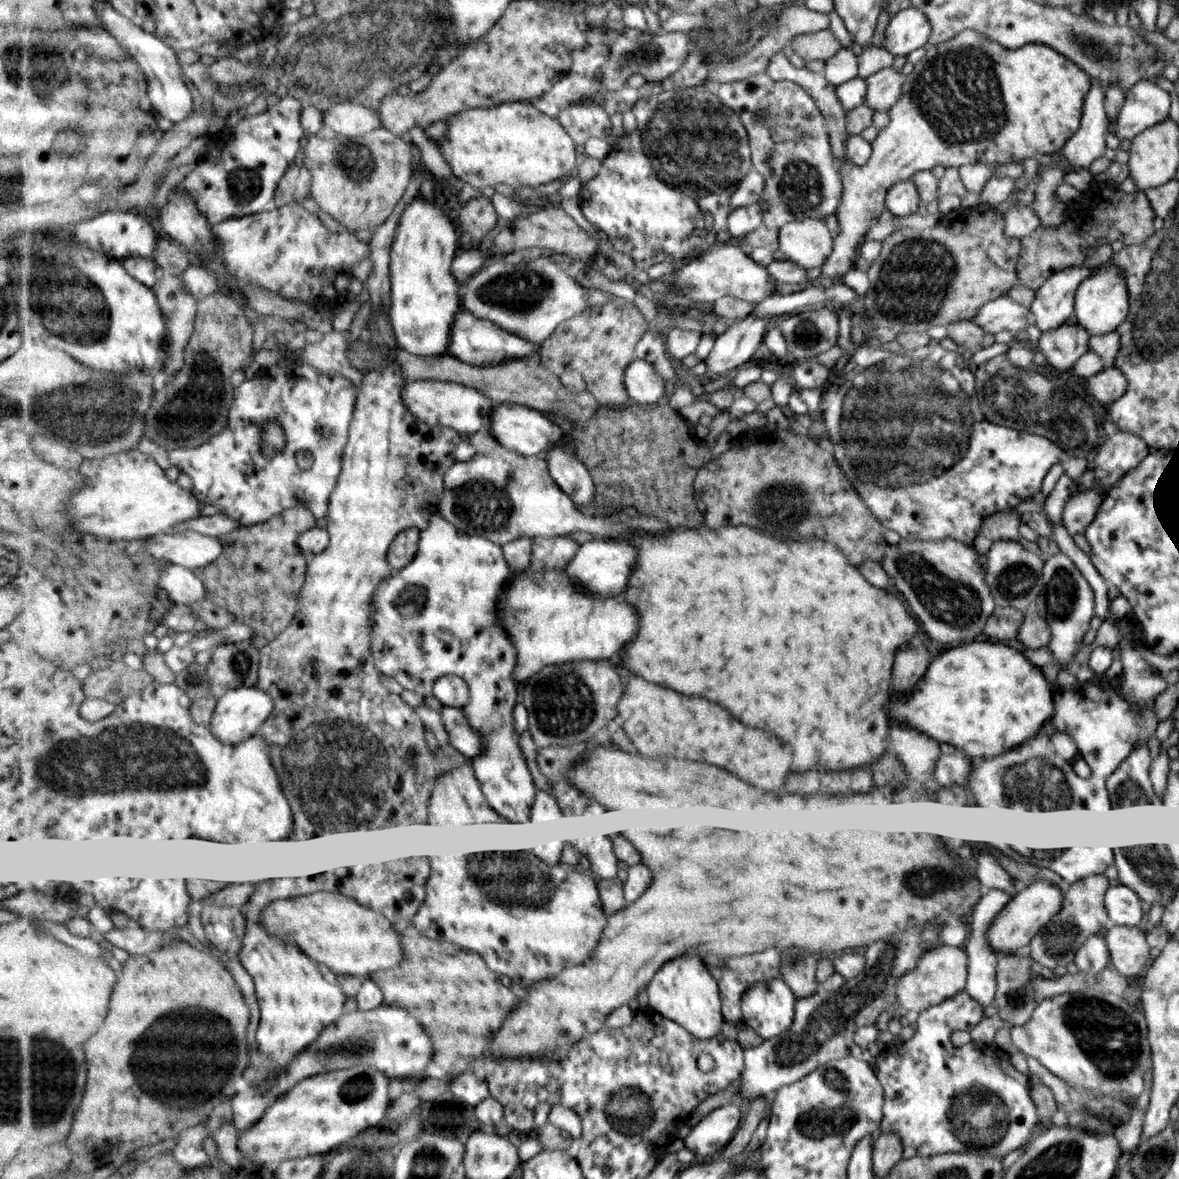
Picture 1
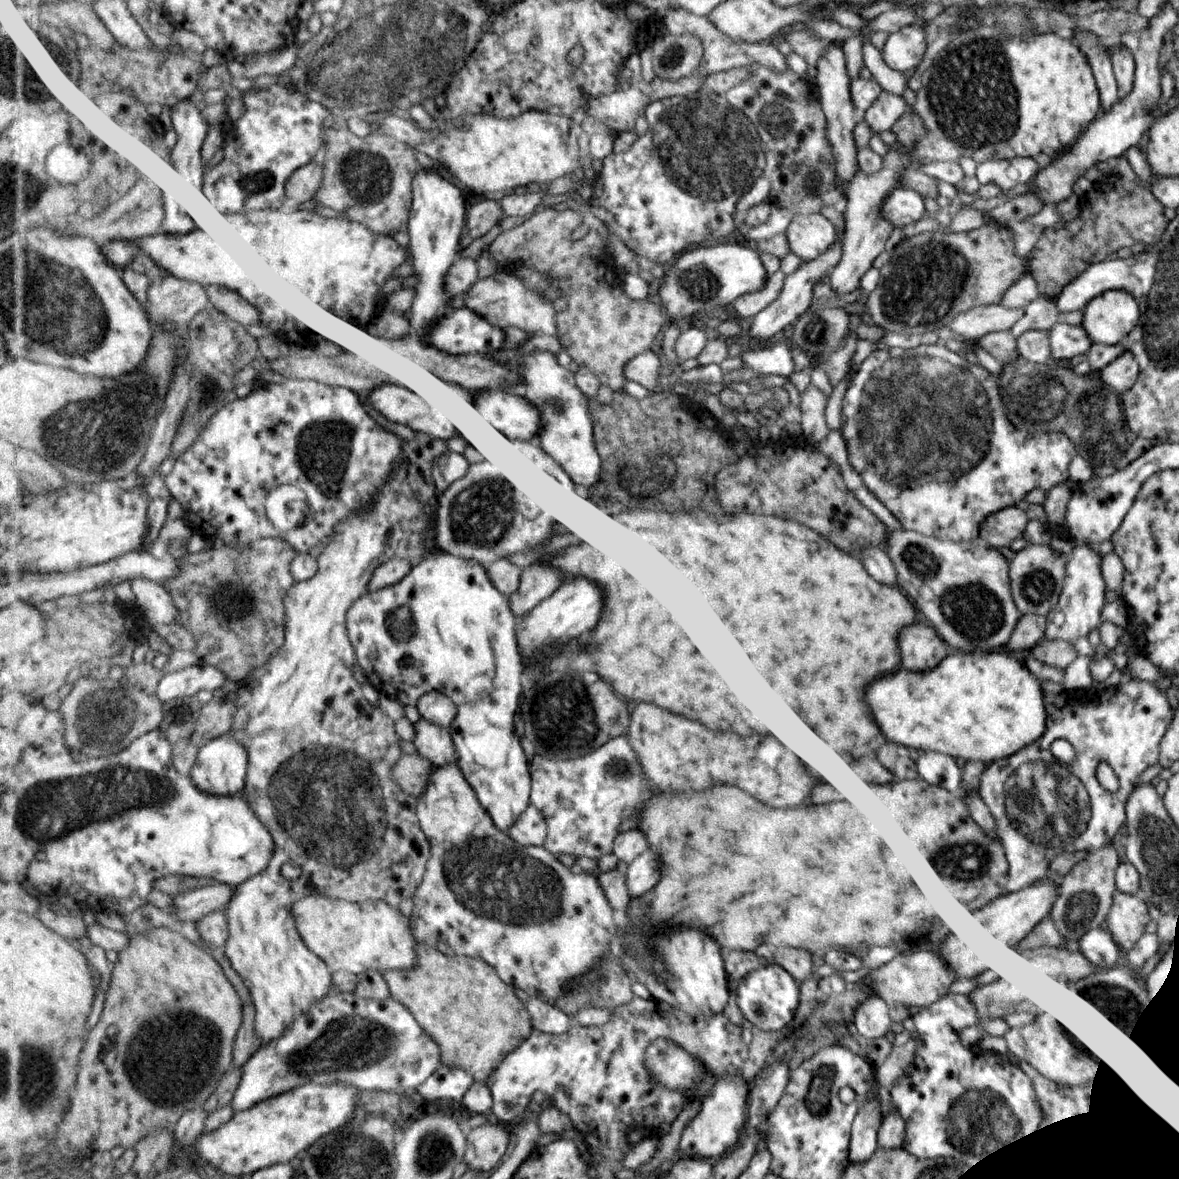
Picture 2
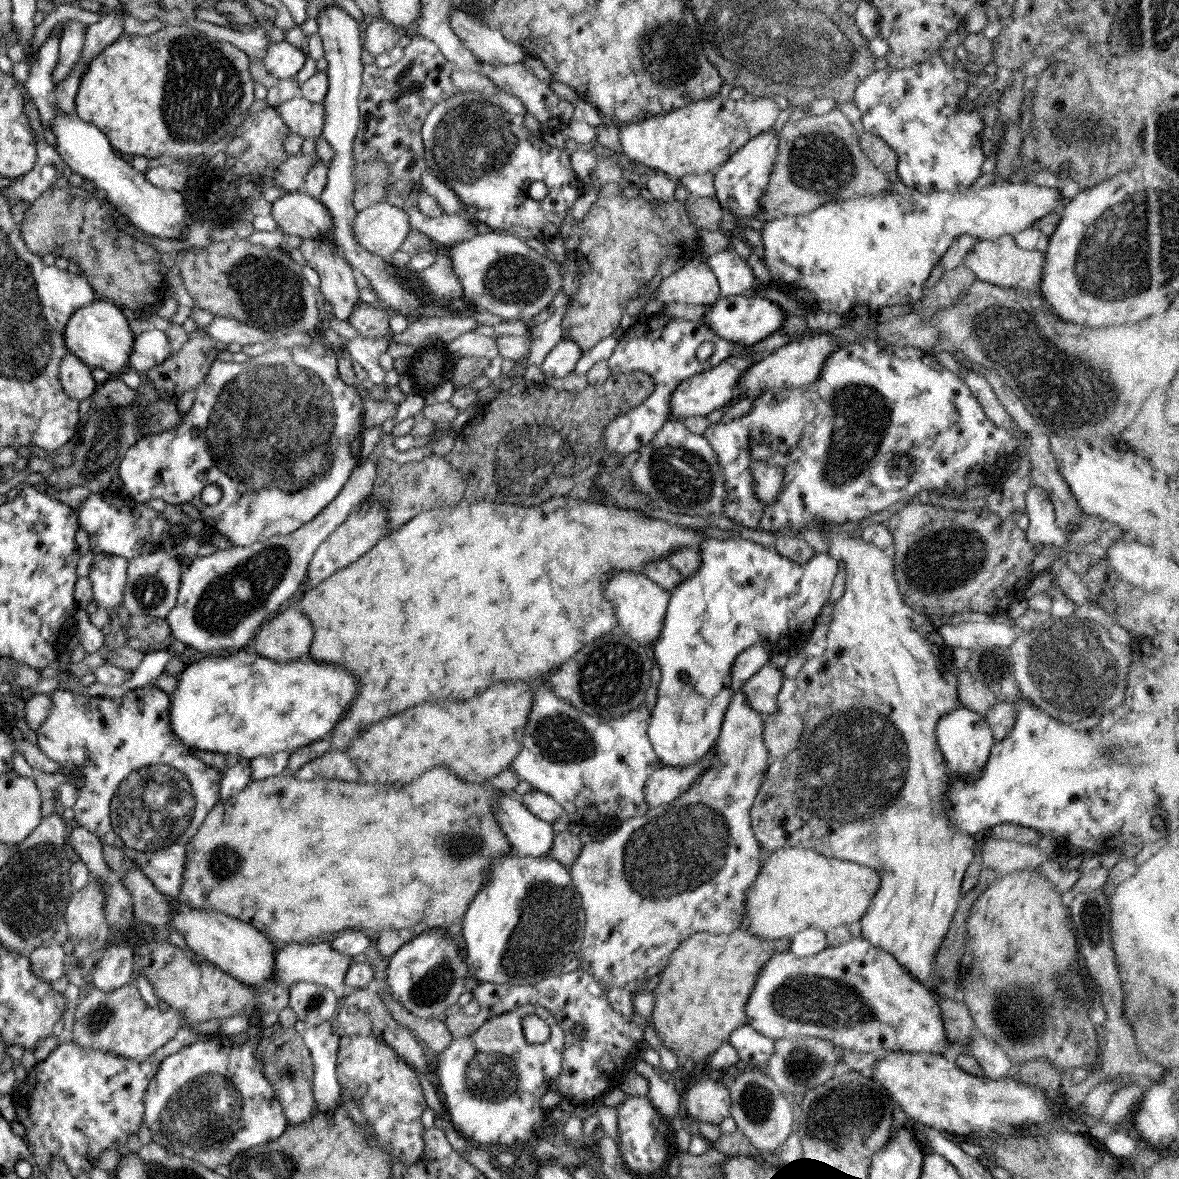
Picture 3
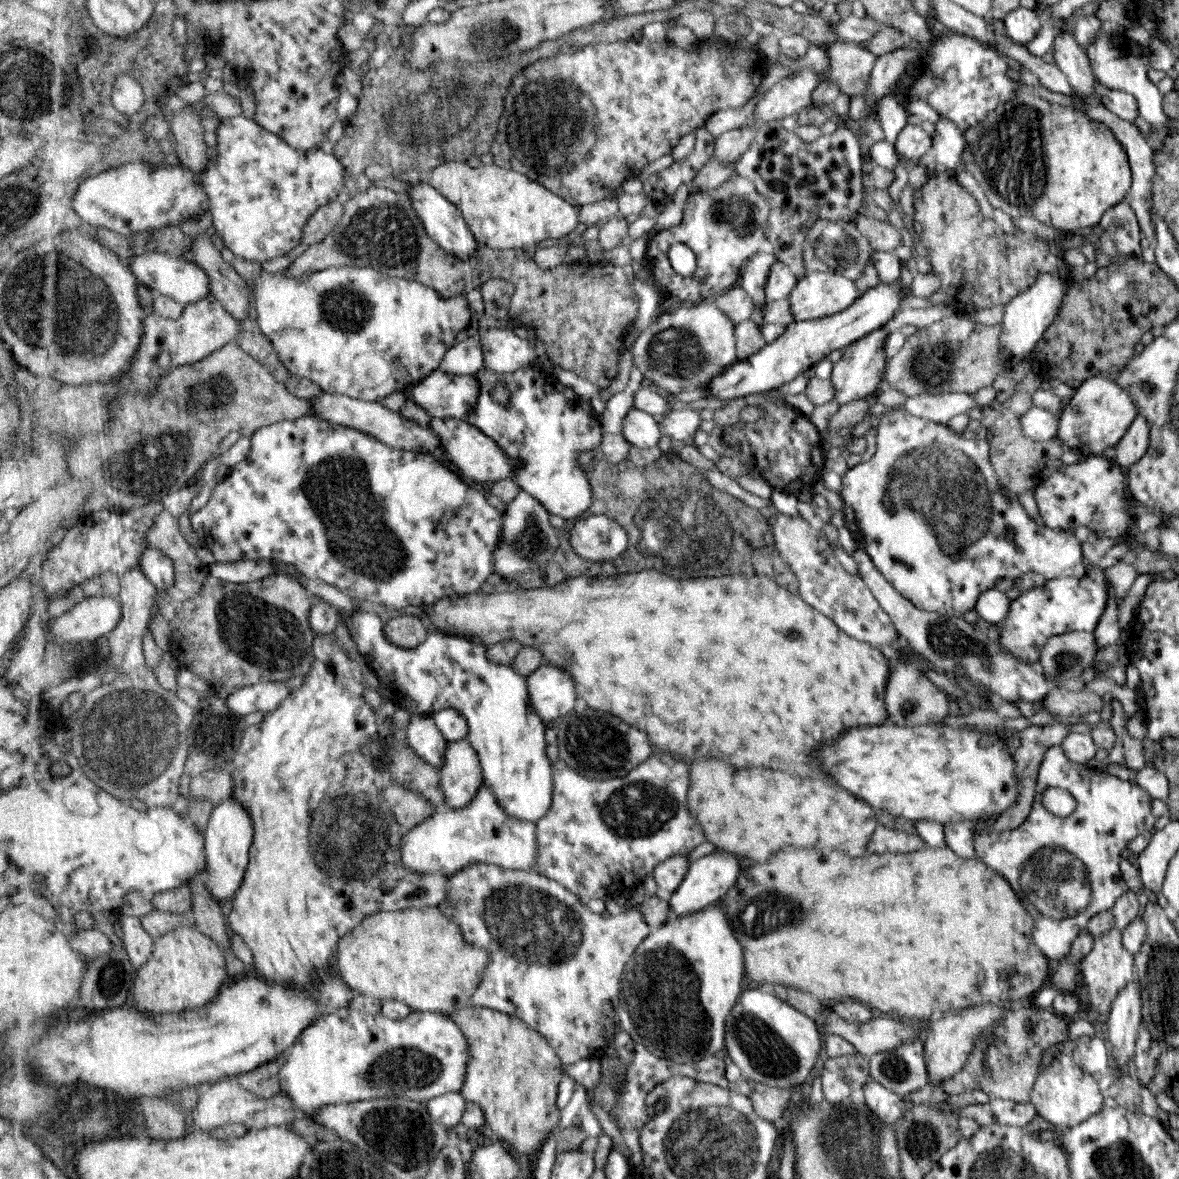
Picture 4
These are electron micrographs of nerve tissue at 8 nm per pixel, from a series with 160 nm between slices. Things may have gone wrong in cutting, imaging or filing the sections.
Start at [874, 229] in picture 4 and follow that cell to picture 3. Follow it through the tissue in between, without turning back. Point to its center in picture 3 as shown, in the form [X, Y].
[291, 175]

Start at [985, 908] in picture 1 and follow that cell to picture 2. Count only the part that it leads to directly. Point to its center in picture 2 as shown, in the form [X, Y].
[1054, 808]

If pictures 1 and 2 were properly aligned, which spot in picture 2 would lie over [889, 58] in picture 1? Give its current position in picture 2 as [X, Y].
[897, 62]

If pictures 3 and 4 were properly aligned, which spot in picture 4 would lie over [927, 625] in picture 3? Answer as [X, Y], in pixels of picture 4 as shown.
[273, 696]

